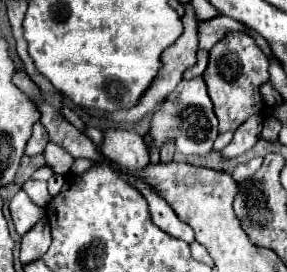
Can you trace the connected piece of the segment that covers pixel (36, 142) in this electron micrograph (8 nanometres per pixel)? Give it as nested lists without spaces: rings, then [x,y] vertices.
[[[35,122],[35,126],[33,126],[33,136],[31,136],[31,140],[27,142],[25,154],[29,154],[29,156],[41,154],[41,152],[45,150],[47,142],[49,142],[49,134],[47,134],[47,130],[43,128],[41,122]]]

